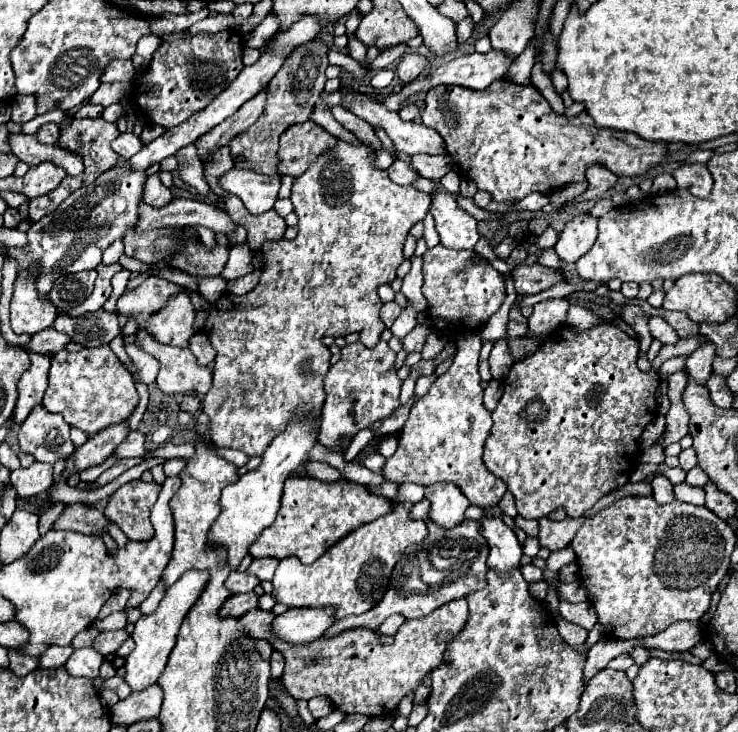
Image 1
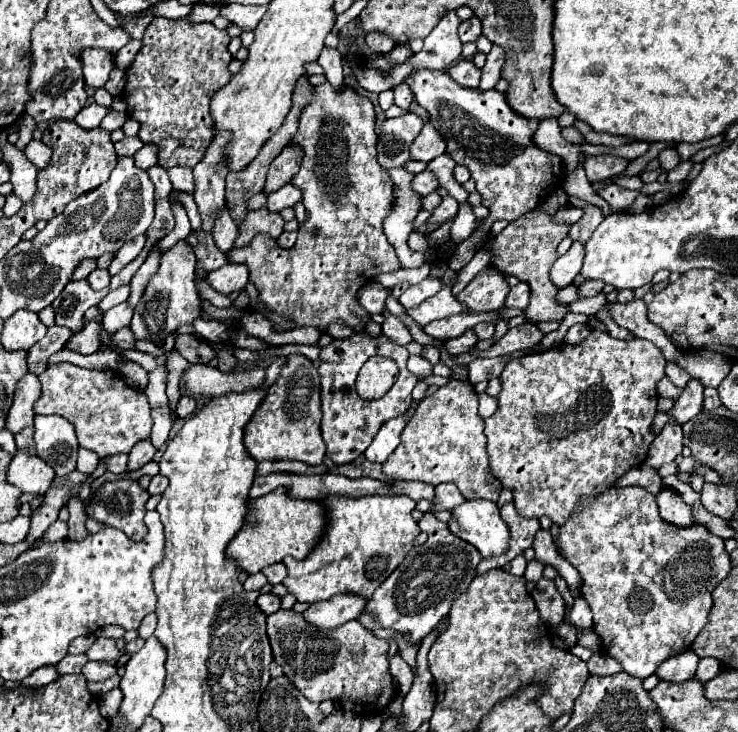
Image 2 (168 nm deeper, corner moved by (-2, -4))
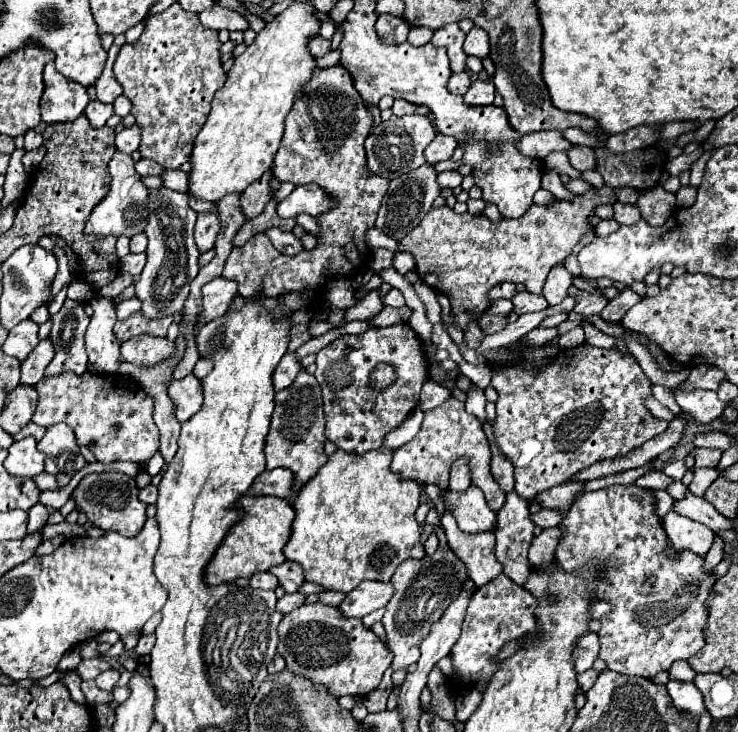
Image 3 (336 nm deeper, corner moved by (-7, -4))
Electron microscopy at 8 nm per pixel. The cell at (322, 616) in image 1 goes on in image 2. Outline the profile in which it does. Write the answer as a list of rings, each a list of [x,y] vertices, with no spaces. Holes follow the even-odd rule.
[[[334,595],[330,599],[326,599],[326,601],[312,603],[302,613],[302,617],[310,625],[314,625],[318,629],[336,629],[342,623],[346,623],[350,619],[356,619],[362,613],[364,605],[366,605],[364,597],[358,597],[358,595]]]

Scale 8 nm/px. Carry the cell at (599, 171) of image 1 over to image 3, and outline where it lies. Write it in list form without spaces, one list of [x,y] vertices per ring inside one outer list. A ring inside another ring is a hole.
[[[571,145],[571,149],[567,151],[569,163],[573,169],[577,171],[587,171],[587,169],[595,169],[595,153],[591,147],[585,145]]]

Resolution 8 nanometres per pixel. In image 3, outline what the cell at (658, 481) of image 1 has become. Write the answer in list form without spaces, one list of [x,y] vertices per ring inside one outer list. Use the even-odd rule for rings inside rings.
[[[673,509],[667,513],[663,525],[665,525],[665,531],[667,531],[669,539],[675,543],[675,549],[679,553],[691,551],[699,557],[705,557],[713,545],[715,533],[711,529],[707,529],[705,525],[699,525],[697,521],[677,515]]]

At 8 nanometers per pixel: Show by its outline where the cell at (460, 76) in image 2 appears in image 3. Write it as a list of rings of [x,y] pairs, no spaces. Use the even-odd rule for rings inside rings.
[[[463,71],[463,73],[455,73],[455,75],[449,79],[447,89],[449,89],[449,93],[463,95],[463,93],[467,93],[469,85],[471,85],[471,79],[469,79],[469,75]]]

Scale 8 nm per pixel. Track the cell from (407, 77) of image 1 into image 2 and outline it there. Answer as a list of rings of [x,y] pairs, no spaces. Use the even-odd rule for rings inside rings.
[[[400,83],[398,87],[394,87],[394,103],[402,109],[408,109],[412,103],[412,93],[410,87],[406,83]]]

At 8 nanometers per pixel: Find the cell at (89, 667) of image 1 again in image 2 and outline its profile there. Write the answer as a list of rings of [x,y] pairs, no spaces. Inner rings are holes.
[[[88,661],[88,665],[82,669],[82,675],[88,681],[106,681],[114,673],[116,673],[114,665],[110,665],[110,663],[98,663],[98,661]]]

